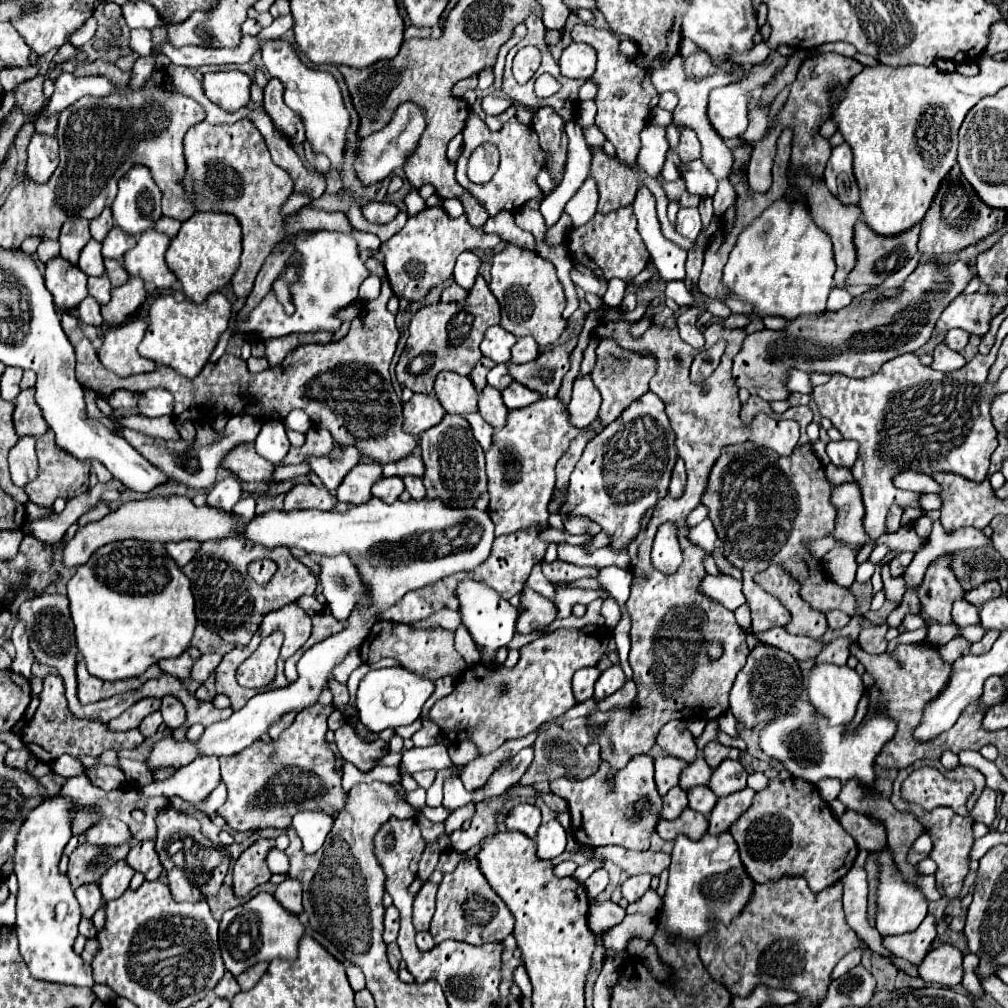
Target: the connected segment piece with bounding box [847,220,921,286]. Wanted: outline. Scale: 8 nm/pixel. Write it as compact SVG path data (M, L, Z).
M857 222L855 224L855 252L857 252L857 262L855 268L851 270L851 276L847 276L847 286L859 286L859 284L867 284L867 286L879 286L883 284L883 280L887 276L891 276L893 272L897 272L901 266L907 264L907 260L913 258L913 254L917 252L917 240L919 240L919 228L921 224L913 226L909 232L903 232L899 236L877 236L875 232L871 232L867 228L865 222Z

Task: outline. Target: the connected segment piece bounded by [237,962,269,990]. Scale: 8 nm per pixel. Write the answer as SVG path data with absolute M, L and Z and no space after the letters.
M269 962L255 964L255 966L251 966L247 972L243 972L243 974L237 978L241 990L251 990L251 988L261 980L261 976L267 972L267 966L269 966Z

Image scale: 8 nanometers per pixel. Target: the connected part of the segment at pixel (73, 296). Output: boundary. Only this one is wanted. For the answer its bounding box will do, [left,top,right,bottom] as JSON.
[45,256,87,310]

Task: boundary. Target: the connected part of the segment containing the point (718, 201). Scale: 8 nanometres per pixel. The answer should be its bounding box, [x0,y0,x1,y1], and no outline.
[713,178,737,217]

